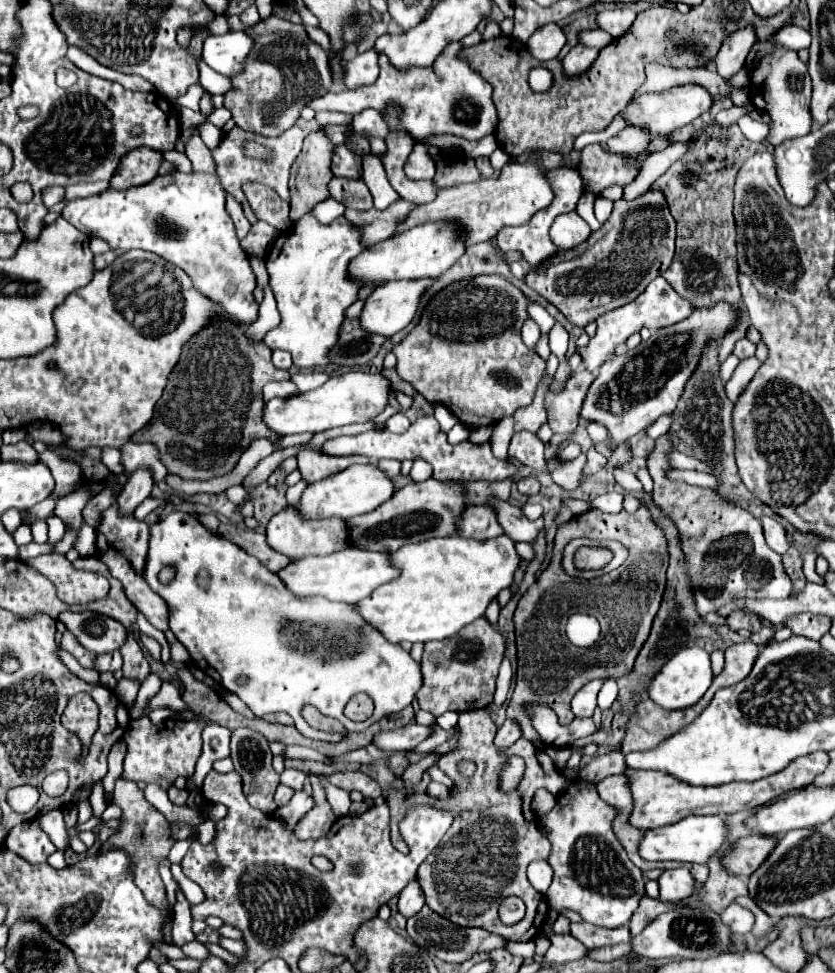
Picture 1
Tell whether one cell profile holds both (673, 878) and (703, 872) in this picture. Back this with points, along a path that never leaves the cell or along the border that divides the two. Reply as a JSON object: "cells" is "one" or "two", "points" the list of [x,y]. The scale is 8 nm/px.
{"cells":"two","points":[[685,867],[687,867],[687,869],[691,872],[691,875],[695,878],[697,884]]}

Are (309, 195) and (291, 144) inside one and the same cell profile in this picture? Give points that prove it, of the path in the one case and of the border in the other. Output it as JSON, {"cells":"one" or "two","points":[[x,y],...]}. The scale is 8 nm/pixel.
{"cells":"two","points":[[289,202],[290,191],[288,182],[290,170],[295,159],[301,154],[304,140],[310,134],[323,132],[334,146]]}

